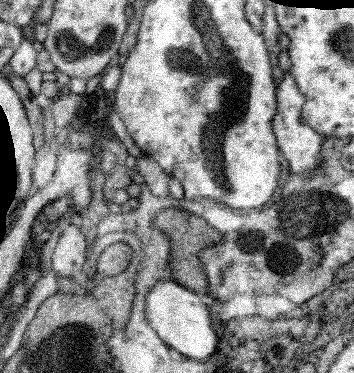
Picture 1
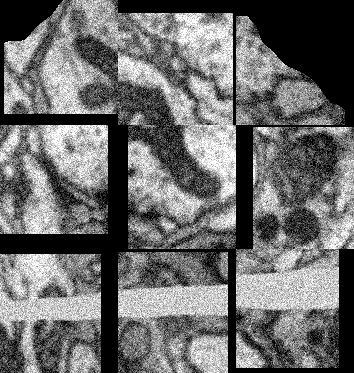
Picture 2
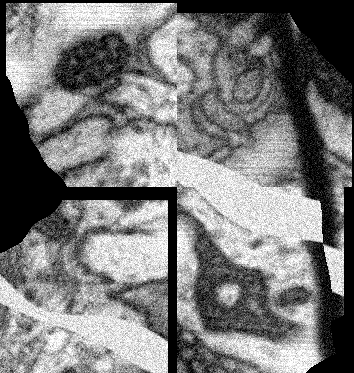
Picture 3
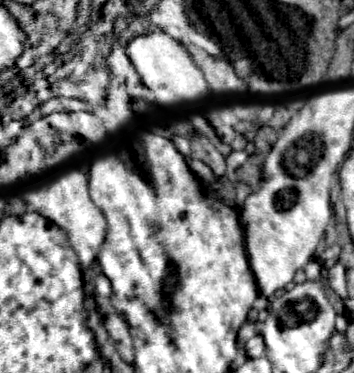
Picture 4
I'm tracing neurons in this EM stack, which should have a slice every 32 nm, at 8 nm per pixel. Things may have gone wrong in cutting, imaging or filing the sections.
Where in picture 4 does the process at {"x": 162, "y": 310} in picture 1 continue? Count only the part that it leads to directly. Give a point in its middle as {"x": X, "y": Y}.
{"x": 177, "y": 83}

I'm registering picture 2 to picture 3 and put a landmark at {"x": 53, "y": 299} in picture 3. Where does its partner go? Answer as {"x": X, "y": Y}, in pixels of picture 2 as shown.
{"x": 294, "y": 329}

